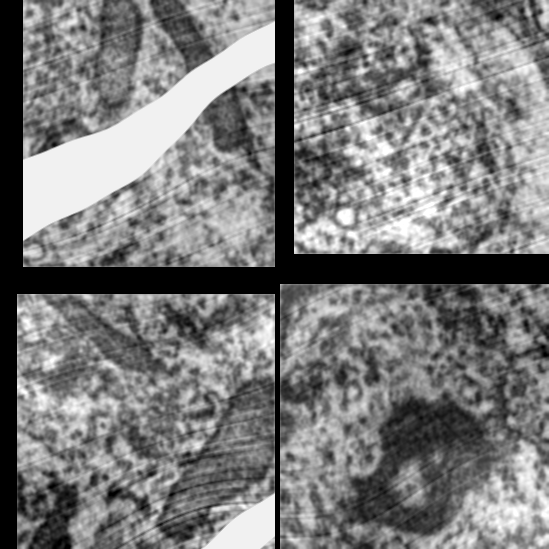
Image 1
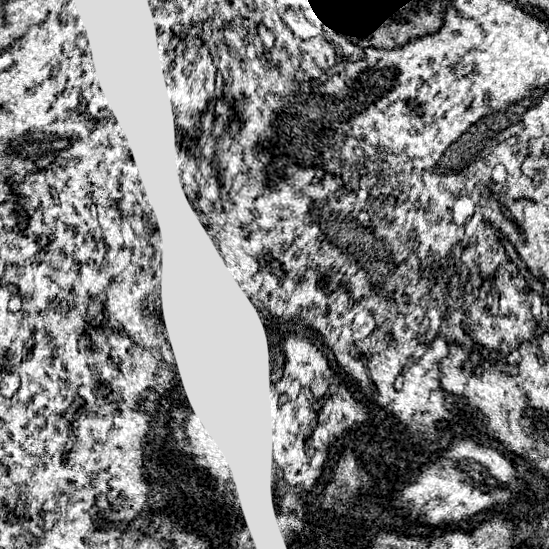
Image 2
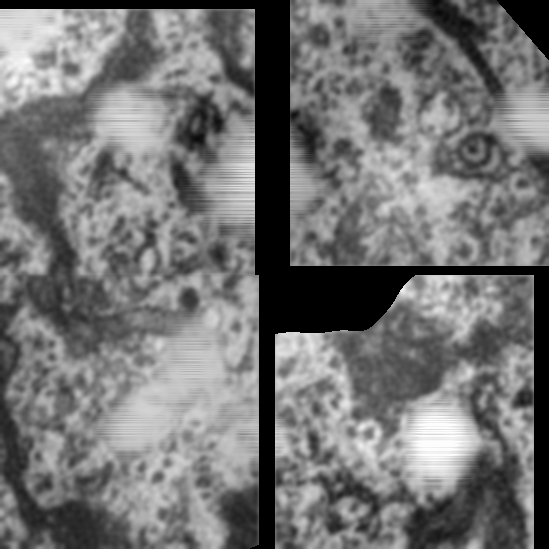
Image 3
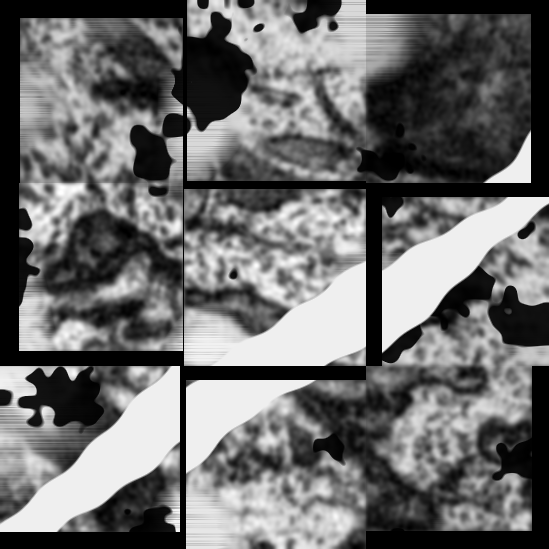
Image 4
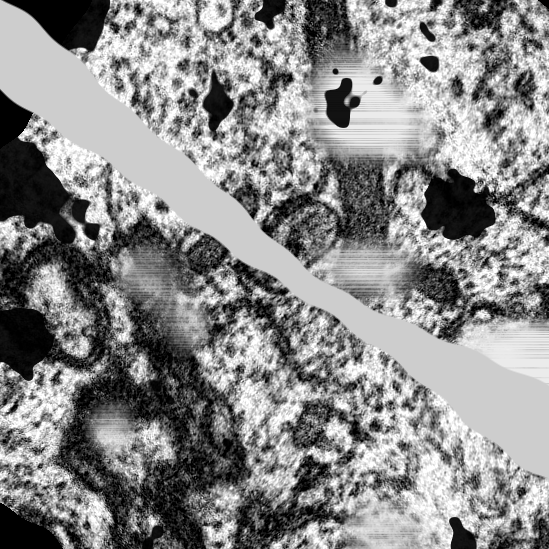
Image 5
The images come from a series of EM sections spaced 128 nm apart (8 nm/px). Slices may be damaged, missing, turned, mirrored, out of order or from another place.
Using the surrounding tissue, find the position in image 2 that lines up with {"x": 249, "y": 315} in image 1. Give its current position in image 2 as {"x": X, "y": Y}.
{"x": 260, "y": 291}

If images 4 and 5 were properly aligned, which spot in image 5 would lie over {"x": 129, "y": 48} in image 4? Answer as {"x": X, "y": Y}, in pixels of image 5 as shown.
{"x": 327, "y": 42}

